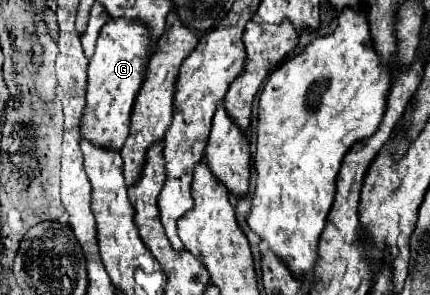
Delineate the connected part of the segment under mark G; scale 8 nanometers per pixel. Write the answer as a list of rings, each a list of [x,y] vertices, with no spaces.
[[[112,19],[98,35],[94,57],[88,67],[86,107],[80,121],[80,133],[96,147],[120,151],[130,129],[130,113],[136,93],[144,81],[144,67],[150,53],[148,29],[140,21]]]

